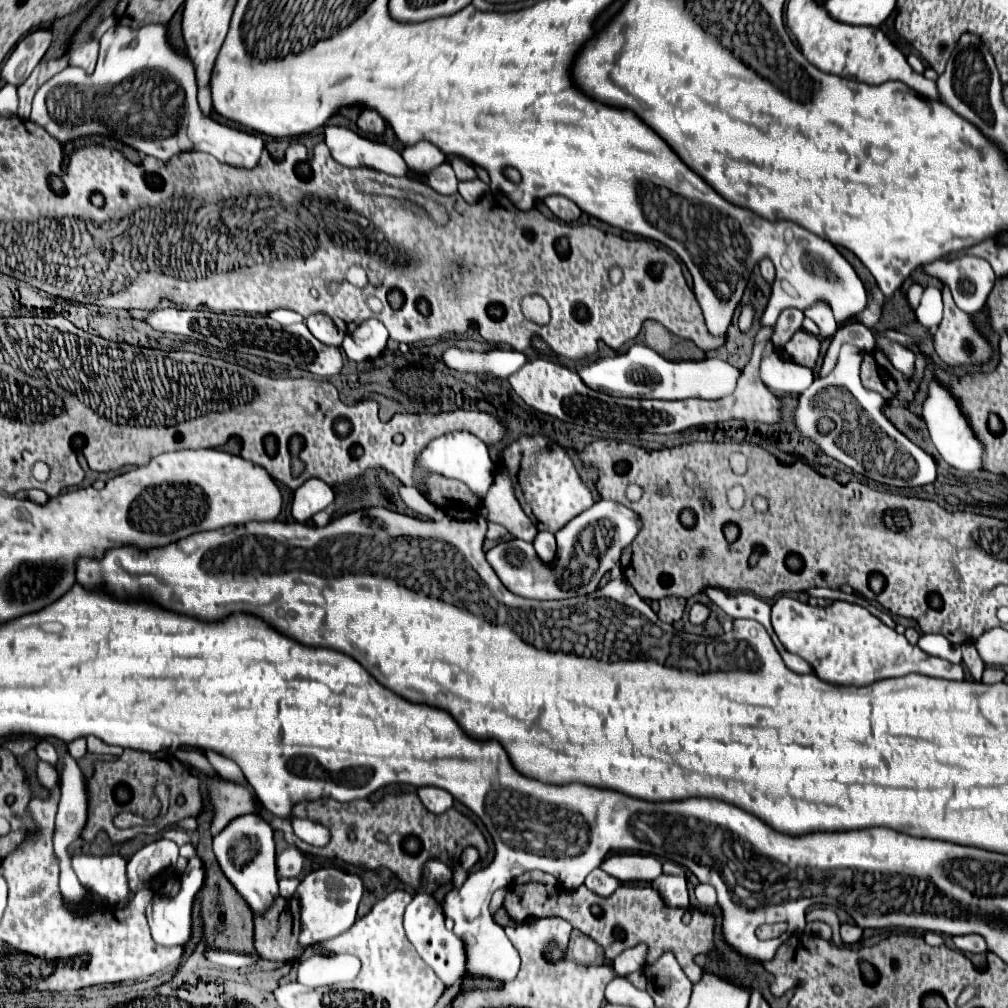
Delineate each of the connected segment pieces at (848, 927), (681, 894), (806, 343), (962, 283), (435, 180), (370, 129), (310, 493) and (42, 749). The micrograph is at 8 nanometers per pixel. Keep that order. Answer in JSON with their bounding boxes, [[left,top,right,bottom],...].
[[841,924,863,942],[651,874,689,908],[783,330,821,368],[925,256,995,314],[425,162,457,194],[357,110,385,136],[291,478,335,522],[37,740,59,766]]

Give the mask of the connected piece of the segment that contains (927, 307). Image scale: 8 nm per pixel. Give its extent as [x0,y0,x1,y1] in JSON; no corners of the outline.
[915,288,943,330]

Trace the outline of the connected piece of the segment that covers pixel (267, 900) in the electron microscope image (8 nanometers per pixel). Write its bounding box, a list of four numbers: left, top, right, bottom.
[213,814,279,910]

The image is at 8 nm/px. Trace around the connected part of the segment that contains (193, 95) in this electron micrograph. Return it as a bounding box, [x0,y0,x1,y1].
[31,24,197,162]

